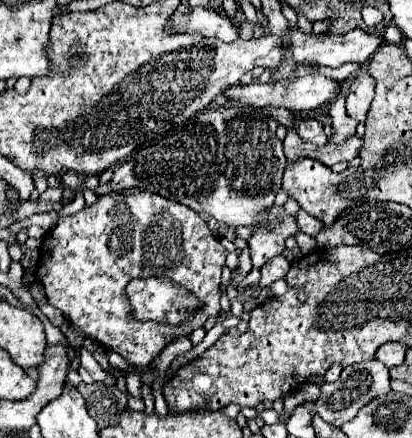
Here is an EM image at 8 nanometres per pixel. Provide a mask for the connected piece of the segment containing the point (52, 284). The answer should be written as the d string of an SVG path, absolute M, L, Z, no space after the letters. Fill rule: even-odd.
M121 190L103 194L95 204L85 206L81 212L73 216L61 216L57 224L47 232L41 244L41 264L35 274L41 280L47 300L51 306L59 308L63 316L73 322L83 334L103 344L107 350L121 354L129 364L147 366L153 362L159 352L173 342L177 336L191 334L199 326L205 324L207 318L217 316L219 306L219 286L221 286L221 270L225 266L227 250L221 246L219 238L207 228L205 220L191 208L167 200L153 192L143 190ZM133 278L165 278L175 282L177 286L193 292L201 306L191 312L189 320L183 324L161 324L153 320L138 321L133 318L132 306L125 297L125 284Z

